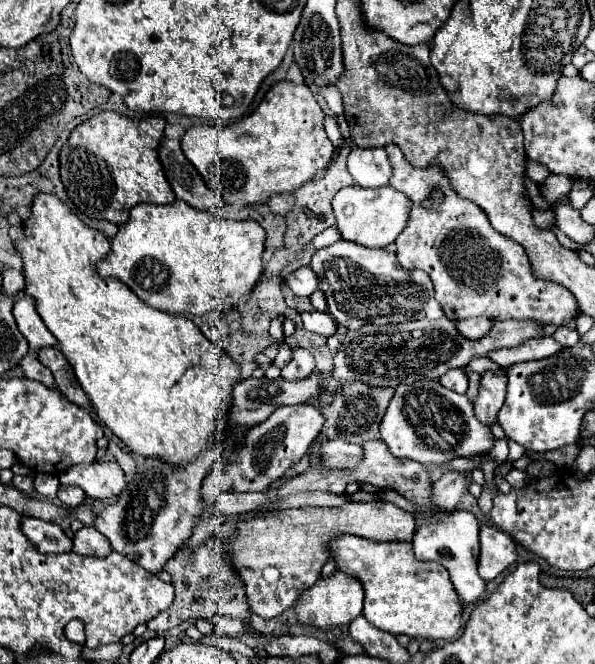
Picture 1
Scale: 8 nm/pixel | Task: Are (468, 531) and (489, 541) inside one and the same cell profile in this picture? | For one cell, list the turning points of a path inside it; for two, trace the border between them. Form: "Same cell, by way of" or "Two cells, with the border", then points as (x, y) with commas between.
Two cells, with the border (481, 523), (479, 531), (480, 553), (477, 563), (477, 569), (479, 575), (487, 583)

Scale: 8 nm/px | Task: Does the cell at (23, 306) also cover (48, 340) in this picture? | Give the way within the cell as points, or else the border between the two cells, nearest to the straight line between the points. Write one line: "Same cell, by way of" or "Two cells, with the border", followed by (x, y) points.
Same cell, by way of (37, 321)

